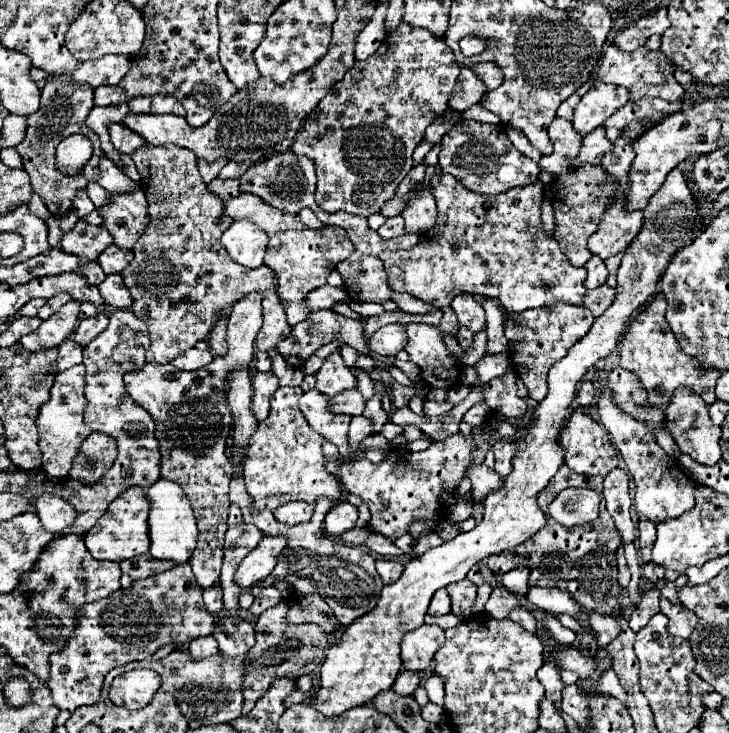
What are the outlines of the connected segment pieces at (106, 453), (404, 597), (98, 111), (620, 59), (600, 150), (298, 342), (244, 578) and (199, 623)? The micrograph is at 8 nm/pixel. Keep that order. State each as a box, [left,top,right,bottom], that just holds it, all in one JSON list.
[[69,433,117,483],[313,169,711,715],[87,103,129,143],[597,45,685,103],[573,127,613,167],[277,311,369,367],[235,537,285,591],[47,565,215,711]]

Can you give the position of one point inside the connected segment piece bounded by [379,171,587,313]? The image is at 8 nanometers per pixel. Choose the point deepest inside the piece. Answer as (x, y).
(494, 246)

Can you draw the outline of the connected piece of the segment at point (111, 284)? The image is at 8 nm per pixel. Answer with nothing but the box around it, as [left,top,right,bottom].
[99,275,133,309]

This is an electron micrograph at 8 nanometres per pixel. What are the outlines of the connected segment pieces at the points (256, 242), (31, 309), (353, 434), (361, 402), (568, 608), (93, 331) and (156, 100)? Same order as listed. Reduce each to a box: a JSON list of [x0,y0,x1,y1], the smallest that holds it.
[[221,219,267,269],[19,299,46,316],[349,415,373,445],[329,389,365,415],[527,587,579,619],[73,313,109,347],[151,95,185,117]]

